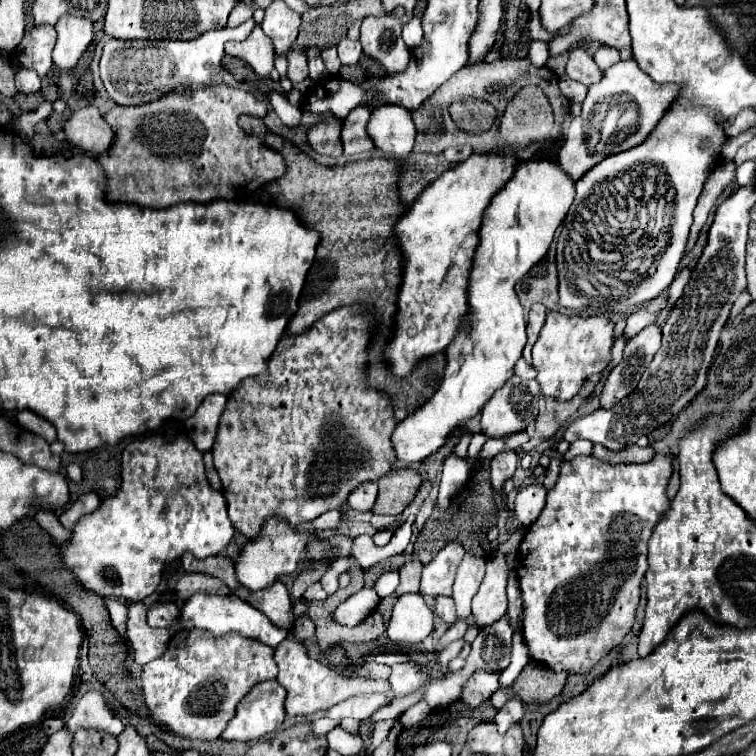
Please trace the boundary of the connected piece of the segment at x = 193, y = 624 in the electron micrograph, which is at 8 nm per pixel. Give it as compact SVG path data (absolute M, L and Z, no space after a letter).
M194 594L186 600L186 604L180 608L180 616L178 620L174 622L174 626L182 628L182 630L190 630L190 628L202 628L202 630L208 630L212 632L214 636L224 636L224 634L230 634L230 632L238 632L242 634L244 638L252 638L252 640L258 640L262 644L268 644L272 648L276 648L278 642L282 642L288 632L284 628L278 628L274 626L266 614L258 612L254 606L250 606L248 602L240 600L238 596L234 594L228 594L228 596L210 596L210 594Z

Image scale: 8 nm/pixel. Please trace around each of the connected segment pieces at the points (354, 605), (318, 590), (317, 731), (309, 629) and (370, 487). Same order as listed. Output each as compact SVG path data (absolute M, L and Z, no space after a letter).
M362 588L360 592L352 594L350 598L346 598L334 612L336 622L340 622L342 626L356 626L360 624L366 616L372 614L372 610L378 604L378 594L374 588Z
M314 582L312 586L308 586L308 590L304 592L304 600L324 600L328 598L328 594L322 590L320 582Z
M318 718L312 722L312 734L314 736L324 736L326 732L330 732L330 726L336 726L336 720L328 720L328 718Z
M302 614L296 618L296 630L294 630L294 638L304 642L306 638L314 636L314 622L310 620L308 614Z
M362 482L360 486L356 486L356 488L350 492L350 496L348 496L348 506L354 508L354 510L368 512L368 510L374 506L376 494L378 494L376 482Z

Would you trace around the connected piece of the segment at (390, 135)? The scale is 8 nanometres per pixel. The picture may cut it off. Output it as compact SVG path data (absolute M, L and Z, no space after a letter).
M384 104L382 108L372 110L368 134L376 148L380 148L386 156L408 158L414 148L416 126L412 122L410 110L396 104Z

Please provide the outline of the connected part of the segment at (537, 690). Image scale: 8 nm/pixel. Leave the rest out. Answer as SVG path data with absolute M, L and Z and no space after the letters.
M528 662L510 688L500 688L498 692L494 692L494 696L490 698L490 704L500 710L510 696L518 696L526 704L535 701L550 702L554 696L562 692L566 678L568 678L566 672L554 672L546 666Z

